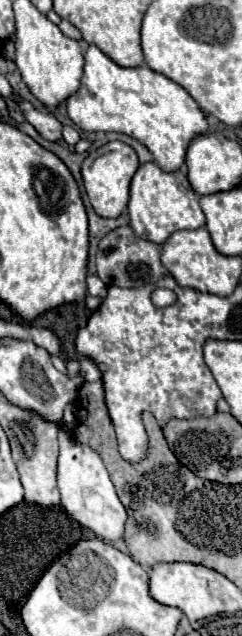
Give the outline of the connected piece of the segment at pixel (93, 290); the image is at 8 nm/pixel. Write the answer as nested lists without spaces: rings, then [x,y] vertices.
[[[88,274],[86,284],[88,284],[88,294],[90,296],[102,296],[102,298],[106,296],[106,284],[96,274]]]

